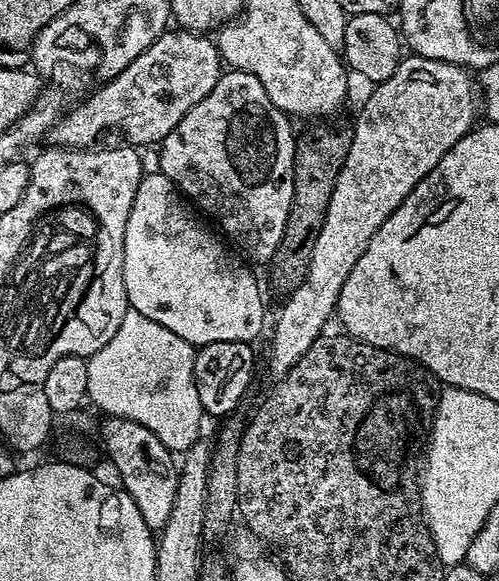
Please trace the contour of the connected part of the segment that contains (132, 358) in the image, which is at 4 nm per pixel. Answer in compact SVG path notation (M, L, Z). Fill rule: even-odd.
M129 309L125 317L121 317L117 333L113 333L109 342L87 359L87 398L104 411L104 416L128 419L135 421L137 425L145 425L149 433L157 433L157 437L172 453L185 452L201 438L199 426L205 420L201 397L197 397L195 384L195 352L196 348L177 337L177 333L169 333L169 329L157 325L157 321Z

